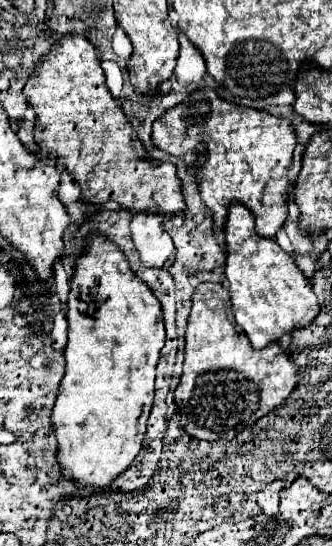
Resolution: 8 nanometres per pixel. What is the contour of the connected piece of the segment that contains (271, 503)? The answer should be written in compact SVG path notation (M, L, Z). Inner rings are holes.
M275 480L271 484L267 484L263 490L257 492L257 502L263 508L263 514L273 518L277 514L279 508L279 492L285 486L285 480Z

